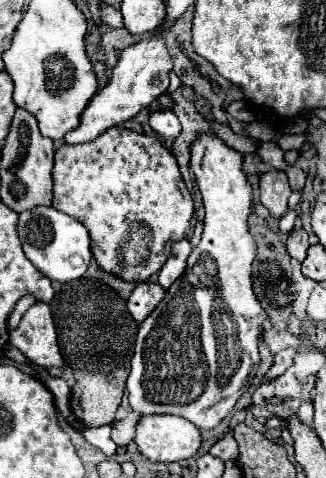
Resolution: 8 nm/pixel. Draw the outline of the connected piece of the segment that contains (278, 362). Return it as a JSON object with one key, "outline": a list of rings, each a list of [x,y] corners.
{"outline":[[[294,348],[280,351],[273,357],[273,363],[264,376],[265,382],[270,382],[277,376],[280,376],[293,364],[293,358],[296,353]]]}

